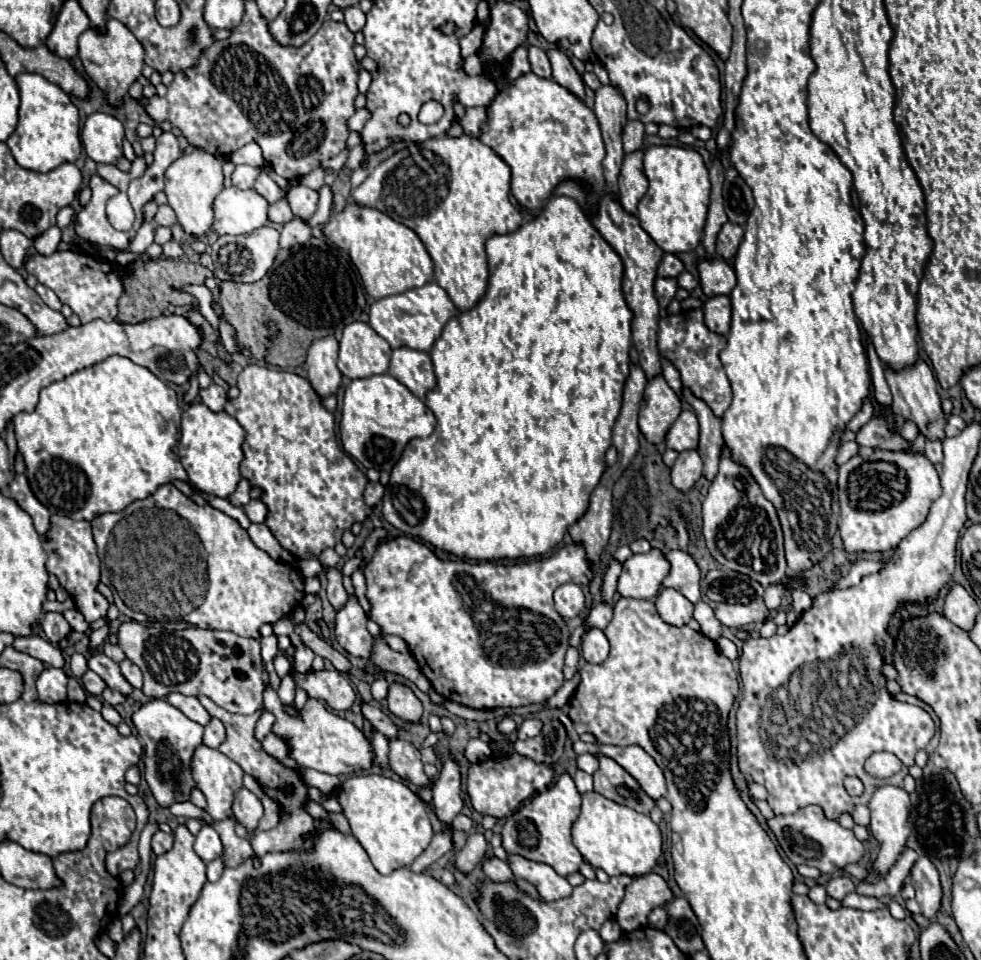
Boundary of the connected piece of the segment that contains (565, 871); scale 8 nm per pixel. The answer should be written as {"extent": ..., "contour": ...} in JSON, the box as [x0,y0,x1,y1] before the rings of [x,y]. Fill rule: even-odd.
{"extent":[502,773,584,877],"contour":[[[562,773],[558,781],[546,789],[544,793],[538,793],[534,799],[524,801],[524,805],[506,819],[502,829],[502,847],[508,853],[516,853],[524,859],[538,861],[550,865],[558,875],[568,877],[580,869],[580,863],[584,861],[580,851],[572,845],[570,827],[574,819],[580,813],[580,793],[568,773]]]}

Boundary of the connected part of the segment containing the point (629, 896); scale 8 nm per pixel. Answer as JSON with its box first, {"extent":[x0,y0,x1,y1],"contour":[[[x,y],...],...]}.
{"extent":[616,873,674,933],"contour":[[[658,873],[634,877],[632,883],[626,887],[626,897],[618,907],[616,921],[626,933],[636,931],[638,927],[642,929],[648,923],[648,913],[654,907],[672,901],[672,897],[674,895],[670,885]]]}

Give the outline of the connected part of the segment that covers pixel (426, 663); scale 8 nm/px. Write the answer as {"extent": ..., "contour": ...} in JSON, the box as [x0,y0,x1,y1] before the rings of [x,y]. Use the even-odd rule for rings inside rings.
{"extent":[364,535,592,709],"contour":[[[400,535],[400,537],[384,539],[376,545],[374,557],[366,565],[364,577],[366,577],[366,585],[368,585],[366,597],[372,603],[370,619],[376,621],[384,633],[398,635],[408,643],[408,649],[410,649],[412,657],[416,659],[420,671],[426,675],[426,679],[432,683],[432,687],[444,699],[450,699],[450,701],[456,701],[460,705],[474,707],[474,709],[496,709],[496,707],[512,707],[514,709],[514,707],[526,707],[532,703],[544,703],[564,683],[562,667],[564,667],[564,653],[568,649],[570,631],[566,627],[566,621],[554,609],[552,593],[556,587],[560,587],[562,583],[568,583],[568,581],[570,583],[590,583],[592,569],[590,569],[590,563],[584,559],[584,549],[576,543],[570,543],[562,549],[558,549],[554,555],[550,555],[546,559],[538,559],[538,561],[530,561],[530,563],[516,563],[516,565],[498,565],[498,563],[490,563],[490,561],[478,561],[478,563],[476,561],[442,561],[426,545]]]}

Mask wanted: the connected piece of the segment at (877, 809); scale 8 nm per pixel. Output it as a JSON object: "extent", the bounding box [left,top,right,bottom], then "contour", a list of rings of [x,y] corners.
{"extent":[870,787,914,873],"contour":[[[880,787],[876,789],[876,793],[872,795],[870,799],[870,813],[872,813],[872,823],[870,823],[870,831],[872,835],[878,839],[880,843],[880,853],[878,853],[878,859],[874,861],[874,873],[888,873],[888,869],[896,863],[898,855],[902,853],[904,845],[906,845],[906,839],[912,833],[914,823],[910,817],[912,804],[908,793],[900,787]]]}

